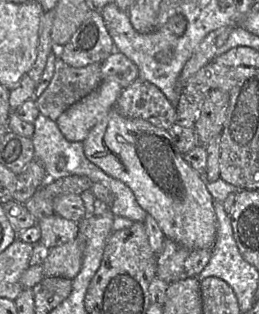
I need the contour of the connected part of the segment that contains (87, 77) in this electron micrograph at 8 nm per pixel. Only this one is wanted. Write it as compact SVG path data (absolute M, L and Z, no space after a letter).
M57 59L48 87L34 101L40 114L56 121L70 106L93 92L102 79L100 63L77 68Z

